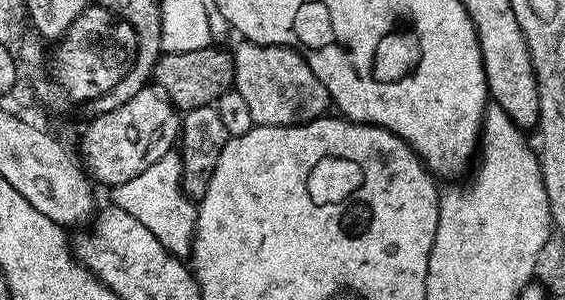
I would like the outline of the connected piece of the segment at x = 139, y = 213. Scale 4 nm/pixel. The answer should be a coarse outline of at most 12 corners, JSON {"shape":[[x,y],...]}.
{"shape":[[168,151],[110,202],[178,258],[192,254],[197,207]]}

